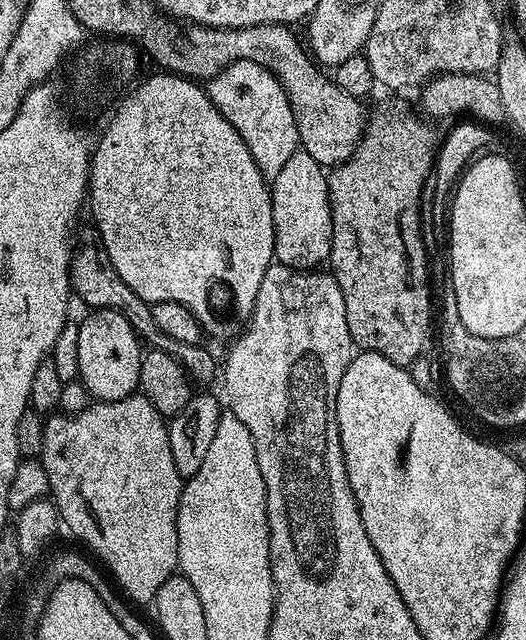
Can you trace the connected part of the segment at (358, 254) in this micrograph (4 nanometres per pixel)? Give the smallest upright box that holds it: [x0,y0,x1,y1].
[328,110,439,368]

